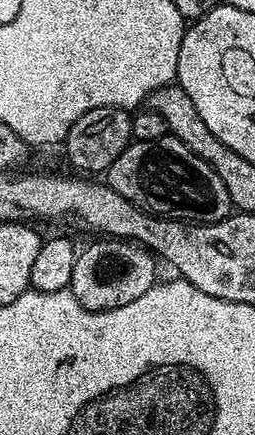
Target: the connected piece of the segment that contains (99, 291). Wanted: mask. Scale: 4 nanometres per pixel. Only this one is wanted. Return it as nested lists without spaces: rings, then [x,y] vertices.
[[[102,237],[101,242],[93,242],[86,250],[82,249],[75,260],[75,268],[71,272],[69,290],[91,312],[107,312],[111,308],[123,308],[123,304],[131,304],[131,300],[139,300],[143,292],[147,292],[158,281],[158,259],[152,250],[146,250],[144,246],[132,241],[119,238]]]

